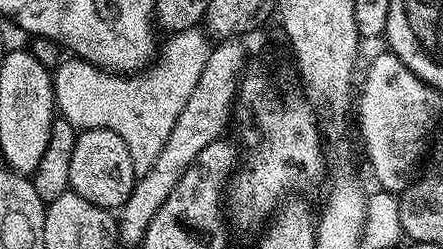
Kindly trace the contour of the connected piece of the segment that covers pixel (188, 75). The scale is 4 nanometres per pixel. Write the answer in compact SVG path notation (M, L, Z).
M199 27L177 31L168 34L166 38L167 44L164 47L162 44L161 47L161 51L164 51L163 55L161 53L142 73L127 76L105 71L78 57L69 57L59 64L53 75L58 114L79 131L105 128L117 133L121 141L125 141L129 149L129 157L133 157L133 169L139 177L149 173L149 169L153 169L153 161L157 161L165 140L173 130L173 125L177 125L177 117L181 117L181 109L185 109L185 101L189 101L189 93L197 89L197 77L201 77L201 69L205 69L205 61L213 46L208 32Z

